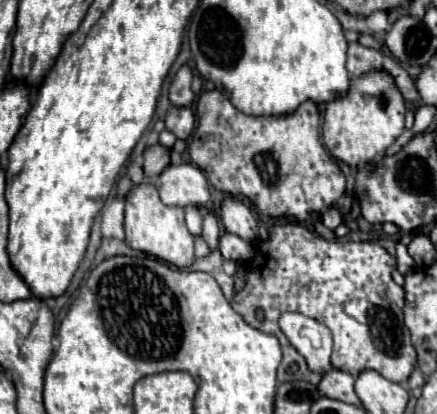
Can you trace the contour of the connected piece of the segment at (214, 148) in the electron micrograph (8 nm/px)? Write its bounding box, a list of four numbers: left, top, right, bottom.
[189,91,345,221]

